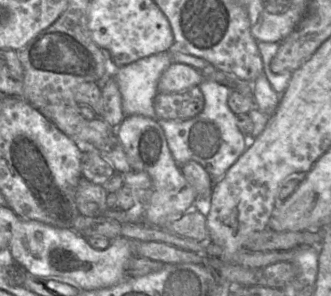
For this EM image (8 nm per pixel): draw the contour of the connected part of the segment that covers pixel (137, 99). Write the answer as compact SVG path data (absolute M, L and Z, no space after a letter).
M178 47L172 50L150 55L141 58L131 64L113 67L111 64L110 74L118 85L122 97L122 109L125 116L141 115L149 118L158 119L154 110L154 98L158 94L157 84L162 73L172 62L185 63L202 71L206 67L214 67L207 60L191 55Z

